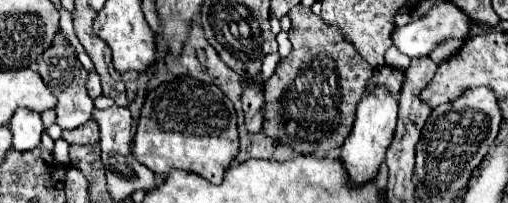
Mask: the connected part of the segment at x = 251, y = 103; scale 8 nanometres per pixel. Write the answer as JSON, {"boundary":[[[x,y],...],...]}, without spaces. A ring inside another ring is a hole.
{"boundary":[[[255,78],[253,84],[247,84],[247,88],[243,90],[243,112],[249,132],[259,132],[259,128],[263,126],[263,116],[265,116],[263,104],[265,104],[263,84]]]}

